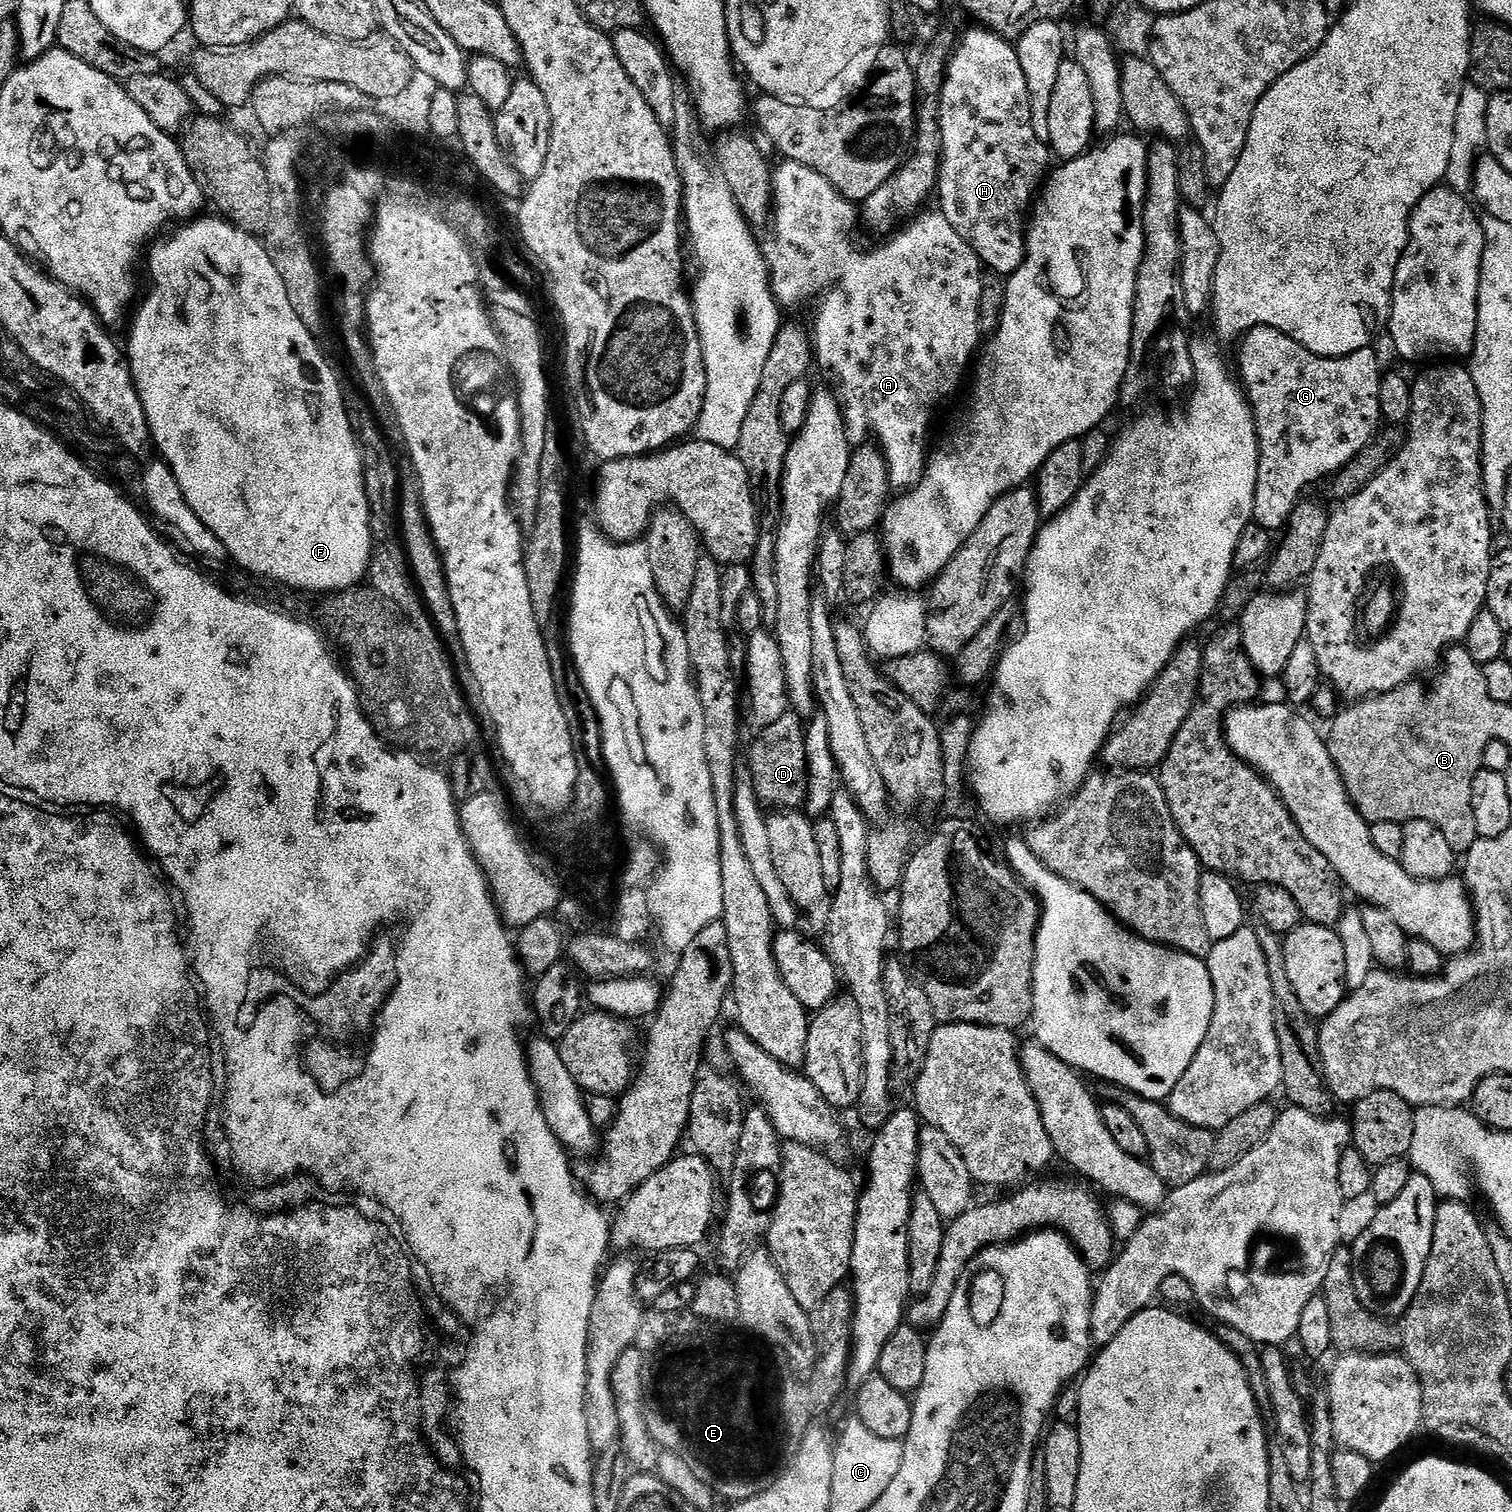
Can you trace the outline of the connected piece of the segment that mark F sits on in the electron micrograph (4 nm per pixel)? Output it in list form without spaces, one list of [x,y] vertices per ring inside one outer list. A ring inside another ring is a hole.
[[[207,216],[181,223],[173,236],[165,240],[157,239],[146,252],[148,297],[141,302],[140,312],[131,313],[132,329],[128,332],[126,359],[138,398],[142,398],[142,410],[146,410],[151,443],[161,452],[157,453],[164,463],[174,470],[174,478],[178,478],[178,486],[182,486],[182,494],[186,494],[190,510],[194,510],[194,514],[198,514],[198,518],[202,518],[202,522],[206,522],[206,526],[218,534],[229,557],[233,561],[236,559],[246,571],[265,576],[265,581],[283,584],[285,589],[307,593],[341,592],[355,588],[368,575],[374,545],[374,515],[364,488],[363,454],[347,417],[346,397],[340,389],[340,380],[328,365],[327,358],[320,353],[316,345],[317,337],[304,325],[302,318],[294,314],[282,274],[278,274],[274,262],[270,262],[270,254],[263,243],[253,233],[243,232],[223,218]]]

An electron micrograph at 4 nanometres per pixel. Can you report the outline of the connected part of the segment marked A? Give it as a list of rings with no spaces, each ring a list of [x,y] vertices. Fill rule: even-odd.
[[[784,160],[775,165],[772,173],[772,211],[770,213],[770,229],[772,228],[772,236],[763,237],[762,247],[764,249],[764,260],[768,263],[768,275],[772,282],[772,293],[776,299],[776,303],[780,305],[781,309],[788,310],[788,308],[796,308],[800,303],[808,304],[811,300],[816,300],[820,296],[820,301],[816,304],[816,317],[813,318],[812,324],[810,323],[810,339],[812,341],[812,350],[814,353],[814,360],[817,365],[820,364],[826,371],[832,375],[834,385],[834,391],[836,393],[836,399],[840,401],[840,410],[844,414],[844,425],[848,427],[848,439],[852,442],[864,442],[868,435],[872,435],[880,445],[878,445],[879,451],[882,453],[887,465],[888,465],[888,483],[893,489],[907,490],[912,485],[917,484],[921,476],[924,474],[924,465],[928,463],[930,455],[930,447],[928,448],[928,435],[932,432],[932,419],[936,416],[936,411],[940,408],[940,403],[943,402],[947,396],[952,396],[960,388],[960,383],[965,380],[970,372],[970,365],[973,363],[974,357],[977,355],[978,349],[981,347],[982,339],[980,340],[980,303],[984,300],[984,275],[986,275],[985,269],[980,263],[978,254],[967,244],[962,238],[962,234],[958,234],[958,230],[954,230],[954,226],[950,226],[950,222],[944,217],[943,212],[939,210],[933,210],[928,212],[924,210],[919,213],[915,218],[909,219],[907,223],[903,225],[904,232],[897,231],[895,234],[889,235],[885,244],[880,244],[877,248],[863,248],[862,245],[856,241],[856,224],[858,228],[858,208],[851,200],[847,200],[842,194],[838,194],[838,190],[834,190],[834,186],[830,186],[830,182],[826,182],[826,178],[822,178],[822,174],[818,174],[814,170],[810,170],[810,166],[802,166],[798,162],[793,160]]]

